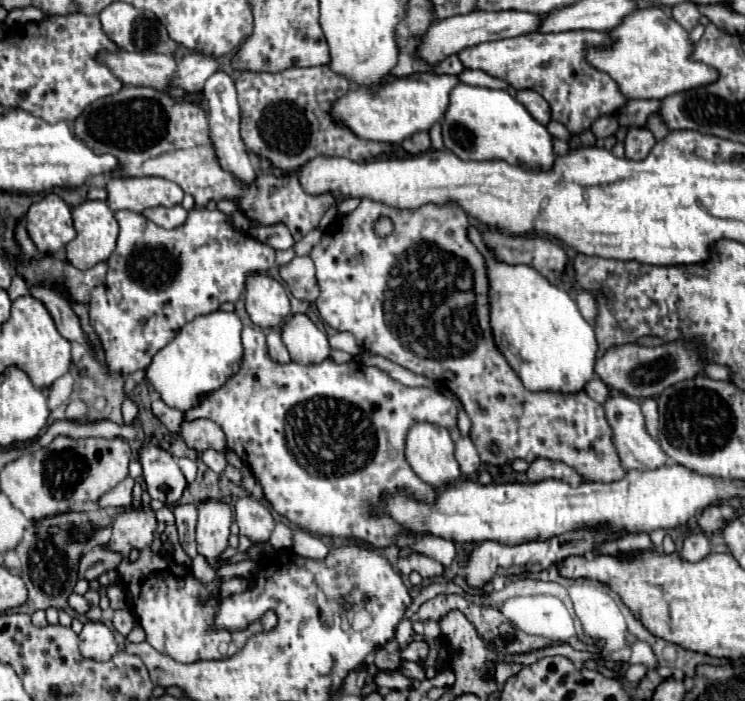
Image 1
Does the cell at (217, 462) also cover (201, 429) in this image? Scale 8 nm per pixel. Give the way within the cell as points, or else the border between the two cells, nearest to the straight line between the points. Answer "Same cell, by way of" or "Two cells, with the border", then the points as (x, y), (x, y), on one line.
Two cells, with the border (200, 454), (209, 449), (218, 450), (218, 452), (225, 452)

